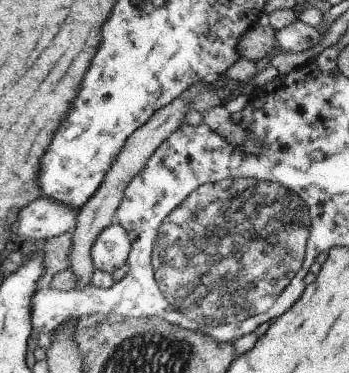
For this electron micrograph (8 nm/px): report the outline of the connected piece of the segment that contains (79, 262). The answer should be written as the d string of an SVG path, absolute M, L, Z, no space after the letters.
M178 96L154 112L142 127L138 127L134 133L131 133L129 138L122 144L122 149L116 155L116 159L112 161L110 169L104 174L100 187L96 189L94 195L84 203L80 213L76 215L76 223L72 229L72 241L68 253L68 269L76 277L76 289L84 289L84 287L91 285L90 275L92 275L94 267L90 257L90 247L98 237L98 233L114 223L114 211L116 211L116 207L120 203L126 184L140 171L140 168L148 161L150 155L156 151L156 147L178 126L182 125L185 113L192 109L189 104L191 103L187 99Z

